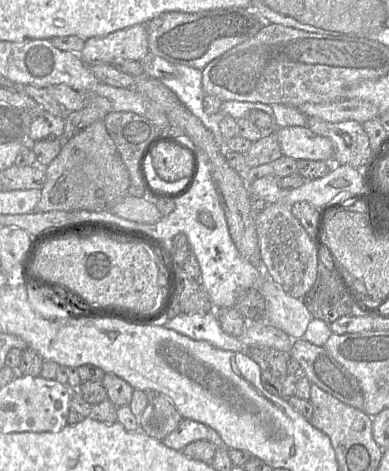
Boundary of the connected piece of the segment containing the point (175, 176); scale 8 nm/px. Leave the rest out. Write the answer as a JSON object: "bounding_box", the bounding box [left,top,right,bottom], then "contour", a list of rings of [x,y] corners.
{"bounding_box":[151,141,196,185],"contour":[[[161,141],[151,151],[153,165],[159,177],[167,182],[186,178],[187,185],[194,177],[196,163],[191,154],[178,144]]]}

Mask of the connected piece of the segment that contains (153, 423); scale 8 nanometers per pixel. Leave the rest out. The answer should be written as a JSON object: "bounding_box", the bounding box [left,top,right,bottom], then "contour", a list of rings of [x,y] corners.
{"bounding_box":[139,391,183,440],"contour":[[[146,391],[147,406],[139,417],[139,430],[157,440],[163,440],[175,430],[183,417],[164,394]]]}

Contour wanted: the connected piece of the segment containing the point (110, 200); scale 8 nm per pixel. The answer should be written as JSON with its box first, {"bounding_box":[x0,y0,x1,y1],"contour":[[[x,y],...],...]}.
{"bounding_box":[32,120,129,212],"contour":[[[104,120],[94,122],[65,140],[57,157],[44,169],[45,183],[32,212],[108,211],[128,195],[129,173]]]}

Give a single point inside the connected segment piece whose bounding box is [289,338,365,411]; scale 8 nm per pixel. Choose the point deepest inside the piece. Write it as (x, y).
(317, 364)

